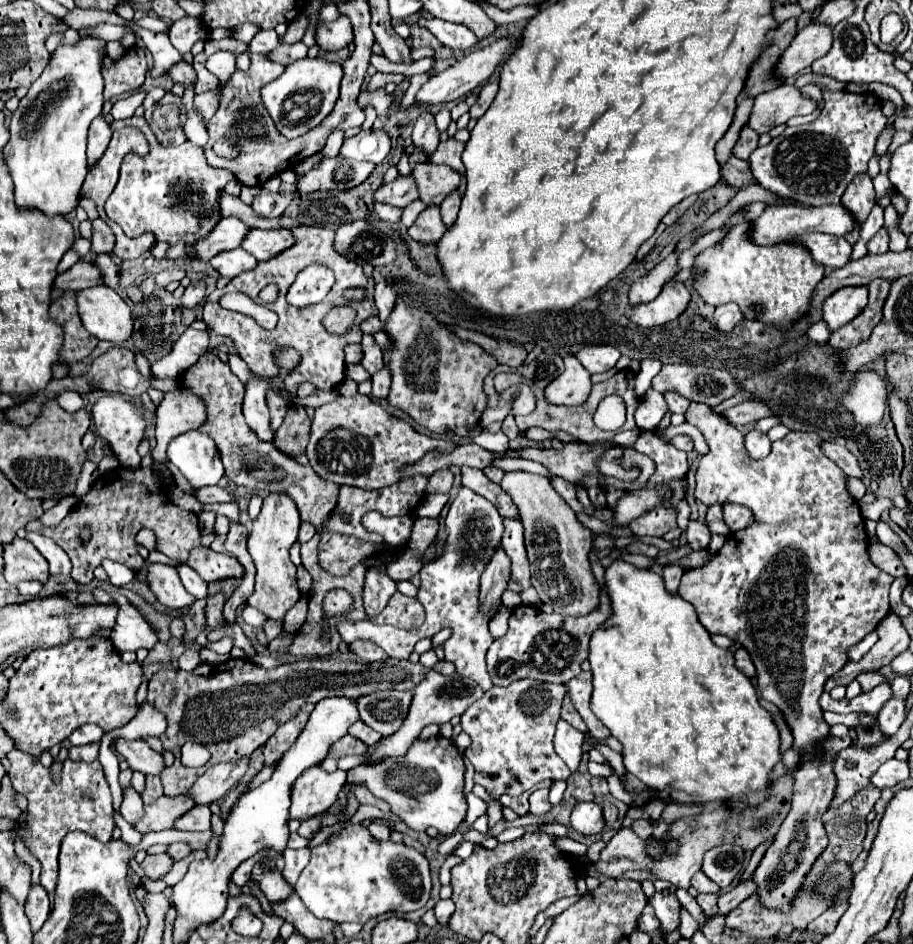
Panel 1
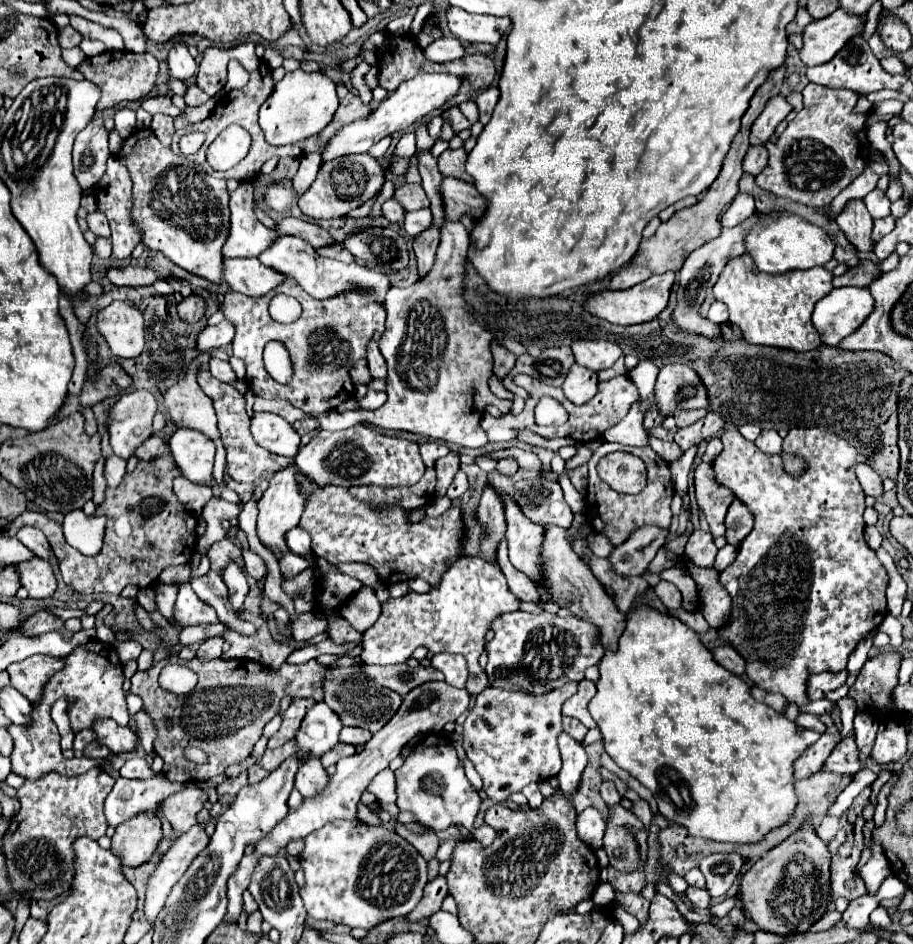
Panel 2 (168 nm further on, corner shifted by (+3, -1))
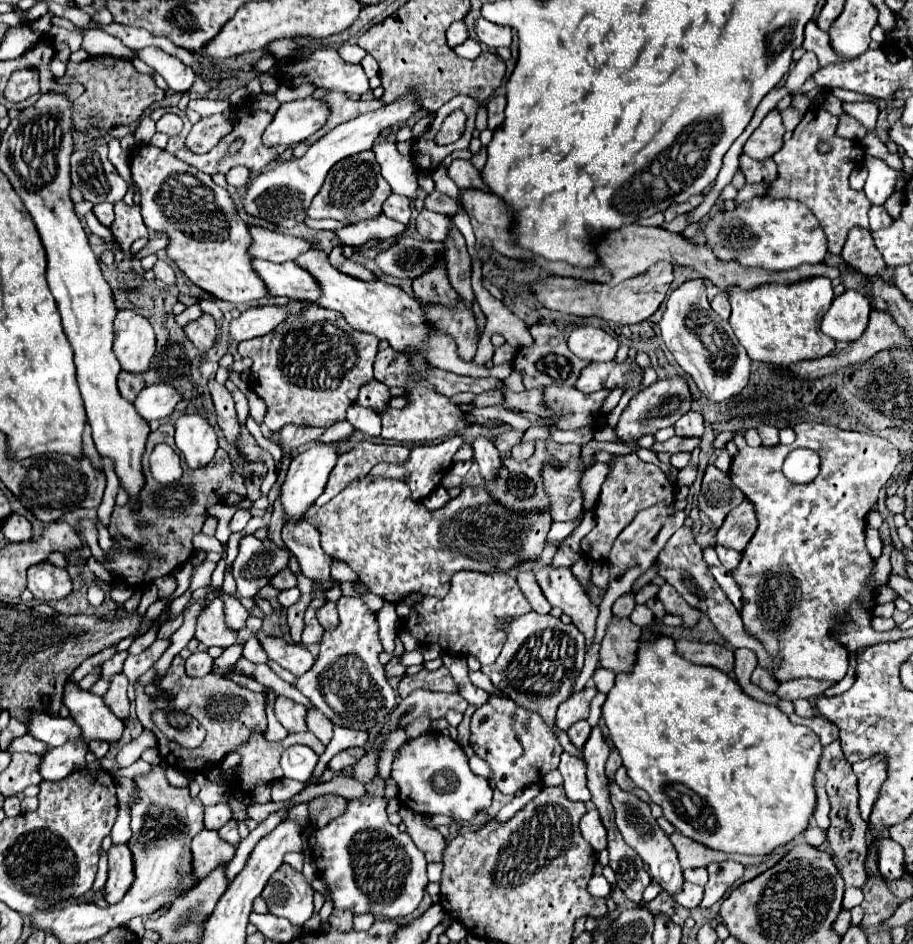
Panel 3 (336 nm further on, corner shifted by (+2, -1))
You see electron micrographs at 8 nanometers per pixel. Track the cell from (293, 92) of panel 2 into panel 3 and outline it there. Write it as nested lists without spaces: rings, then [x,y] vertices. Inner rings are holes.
[[[306,97],[282,103],[274,113],[274,119],[266,127],[262,141],[268,147],[300,143],[320,127],[324,127],[328,117],[330,107],[322,99]]]

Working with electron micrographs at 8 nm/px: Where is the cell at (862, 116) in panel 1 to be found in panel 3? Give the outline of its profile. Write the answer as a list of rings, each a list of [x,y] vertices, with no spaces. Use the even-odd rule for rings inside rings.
[[[812,107],[810,111],[806,111],[792,137],[784,141],[782,149],[772,155],[778,165],[778,177],[768,185],[766,195],[774,199],[782,197],[804,203],[820,221],[820,227],[824,227],[824,233],[828,237],[828,251],[840,255],[848,231],[854,225],[868,227],[868,211],[872,203],[866,199],[864,191],[856,191],[848,183],[852,169],[864,161],[864,147],[854,139],[840,137],[836,133],[836,127],[838,117],[830,115],[826,109]],[[820,143],[828,143],[832,149],[828,153],[820,153]]]

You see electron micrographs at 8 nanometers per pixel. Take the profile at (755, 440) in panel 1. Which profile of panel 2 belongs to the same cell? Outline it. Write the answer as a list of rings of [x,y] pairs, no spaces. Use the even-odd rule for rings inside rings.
[[[763,429],[761,435],[755,439],[755,445],[763,451],[763,453],[781,453],[781,437],[775,429]]]

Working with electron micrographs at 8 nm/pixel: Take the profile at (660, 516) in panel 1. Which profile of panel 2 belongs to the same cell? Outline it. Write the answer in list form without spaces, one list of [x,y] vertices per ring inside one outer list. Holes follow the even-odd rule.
[[[603,443],[593,457],[587,462],[588,485],[587,485],[587,521],[595,533],[605,535],[613,545],[621,543],[627,539],[627,535],[639,527],[639,525],[659,525],[659,527],[669,527],[671,525],[671,499],[673,499],[673,481],[669,473],[669,463],[661,459],[651,447],[629,447],[629,445],[619,445],[619,443]],[[613,451],[627,451],[631,455],[637,455],[643,459],[647,465],[647,487],[637,493],[637,495],[623,495],[613,491],[605,481],[599,479],[596,466],[599,459],[607,453]]]

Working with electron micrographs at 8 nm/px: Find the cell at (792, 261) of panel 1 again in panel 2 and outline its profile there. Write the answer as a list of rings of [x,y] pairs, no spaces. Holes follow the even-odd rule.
[[[749,255],[733,257],[713,287],[715,299],[729,307],[729,321],[741,329],[747,343],[781,347],[791,351],[811,351],[821,345],[821,337],[811,323],[815,303],[831,293],[833,275],[825,267],[767,275],[755,271]]]

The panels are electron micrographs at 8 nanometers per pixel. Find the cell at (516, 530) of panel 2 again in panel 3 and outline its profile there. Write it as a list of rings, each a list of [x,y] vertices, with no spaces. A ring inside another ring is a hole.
[[[544,565],[534,573],[534,577],[538,579],[538,585],[542,587],[542,593],[546,595],[548,603],[552,607],[560,607],[584,633],[586,643],[590,645],[594,637],[598,607],[588,599],[584,587],[572,575],[572,571],[568,567]]]

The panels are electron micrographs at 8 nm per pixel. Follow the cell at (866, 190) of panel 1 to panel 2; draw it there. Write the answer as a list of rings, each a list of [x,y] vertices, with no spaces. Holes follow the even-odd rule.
[[[861,199],[849,201],[847,207],[843,209],[843,213],[835,221],[837,221],[839,229],[845,233],[845,237],[857,247],[857,251],[873,251],[873,247],[875,247],[875,243],[871,239],[873,219]]]

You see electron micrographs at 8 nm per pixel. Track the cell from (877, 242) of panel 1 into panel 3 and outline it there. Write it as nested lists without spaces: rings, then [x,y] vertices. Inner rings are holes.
[[[872,207],[872,209],[868,211],[868,217],[870,217],[870,229],[872,229],[872,231],[890,227],[890,223],[894,221],[884,207]]]

